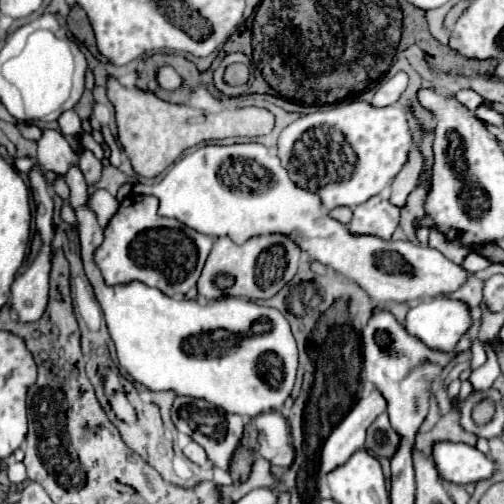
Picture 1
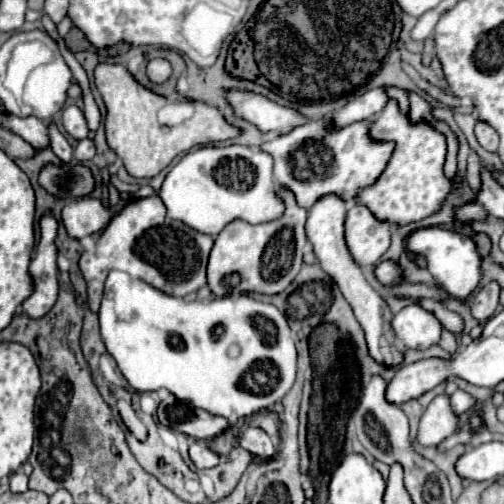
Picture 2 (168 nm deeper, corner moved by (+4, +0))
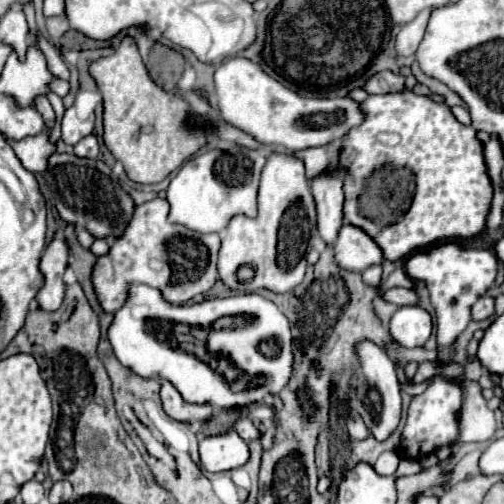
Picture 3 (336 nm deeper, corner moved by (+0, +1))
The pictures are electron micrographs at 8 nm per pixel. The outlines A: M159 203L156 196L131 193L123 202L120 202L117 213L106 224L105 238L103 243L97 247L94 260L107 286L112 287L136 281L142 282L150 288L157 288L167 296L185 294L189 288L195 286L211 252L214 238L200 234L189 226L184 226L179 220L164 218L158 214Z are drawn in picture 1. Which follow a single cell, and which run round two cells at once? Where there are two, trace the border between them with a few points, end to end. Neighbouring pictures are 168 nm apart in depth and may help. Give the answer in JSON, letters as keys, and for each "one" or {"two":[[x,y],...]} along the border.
{"A":"one"}

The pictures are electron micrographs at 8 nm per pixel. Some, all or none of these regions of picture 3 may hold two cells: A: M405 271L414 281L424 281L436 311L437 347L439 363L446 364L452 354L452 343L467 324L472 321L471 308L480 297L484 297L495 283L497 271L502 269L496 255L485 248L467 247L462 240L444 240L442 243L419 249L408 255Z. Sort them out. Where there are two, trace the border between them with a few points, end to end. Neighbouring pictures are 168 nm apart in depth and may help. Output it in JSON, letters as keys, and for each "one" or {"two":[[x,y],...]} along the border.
{"A":"one"}

